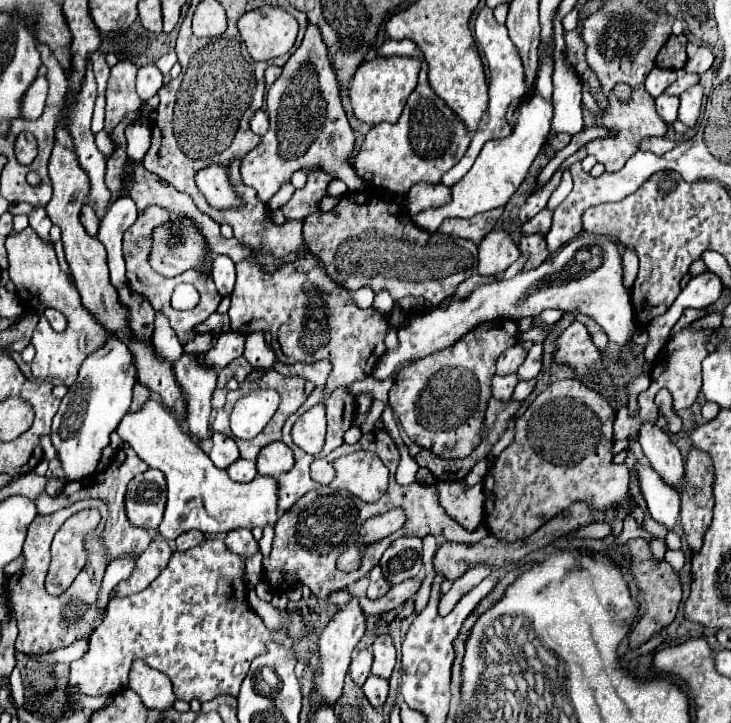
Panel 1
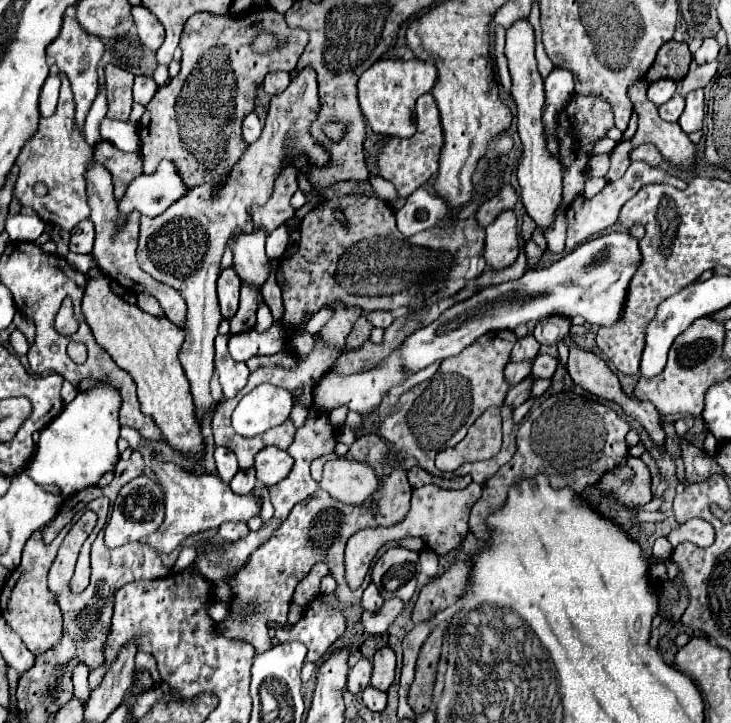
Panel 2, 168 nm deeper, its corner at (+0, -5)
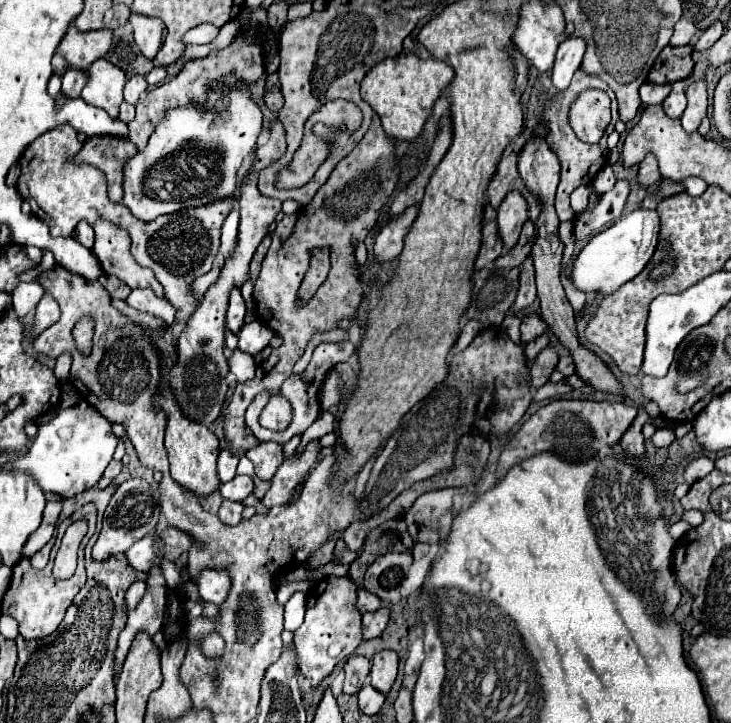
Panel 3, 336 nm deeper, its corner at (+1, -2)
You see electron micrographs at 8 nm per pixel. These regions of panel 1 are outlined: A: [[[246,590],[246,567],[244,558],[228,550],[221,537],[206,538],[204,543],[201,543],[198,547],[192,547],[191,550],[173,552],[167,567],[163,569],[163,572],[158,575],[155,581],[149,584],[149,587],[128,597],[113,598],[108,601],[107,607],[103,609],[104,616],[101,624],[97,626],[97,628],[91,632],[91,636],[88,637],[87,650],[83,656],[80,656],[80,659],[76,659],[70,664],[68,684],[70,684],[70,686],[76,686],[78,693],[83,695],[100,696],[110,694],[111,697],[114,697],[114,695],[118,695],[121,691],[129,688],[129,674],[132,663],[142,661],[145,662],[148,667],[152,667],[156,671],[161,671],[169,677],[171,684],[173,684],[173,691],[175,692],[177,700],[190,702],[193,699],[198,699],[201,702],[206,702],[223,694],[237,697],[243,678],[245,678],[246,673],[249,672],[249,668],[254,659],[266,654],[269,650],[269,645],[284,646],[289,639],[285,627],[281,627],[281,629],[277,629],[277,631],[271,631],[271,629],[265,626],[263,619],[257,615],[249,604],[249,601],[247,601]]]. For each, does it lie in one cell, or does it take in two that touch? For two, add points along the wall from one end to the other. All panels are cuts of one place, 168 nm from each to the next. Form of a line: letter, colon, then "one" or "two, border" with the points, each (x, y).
A: one

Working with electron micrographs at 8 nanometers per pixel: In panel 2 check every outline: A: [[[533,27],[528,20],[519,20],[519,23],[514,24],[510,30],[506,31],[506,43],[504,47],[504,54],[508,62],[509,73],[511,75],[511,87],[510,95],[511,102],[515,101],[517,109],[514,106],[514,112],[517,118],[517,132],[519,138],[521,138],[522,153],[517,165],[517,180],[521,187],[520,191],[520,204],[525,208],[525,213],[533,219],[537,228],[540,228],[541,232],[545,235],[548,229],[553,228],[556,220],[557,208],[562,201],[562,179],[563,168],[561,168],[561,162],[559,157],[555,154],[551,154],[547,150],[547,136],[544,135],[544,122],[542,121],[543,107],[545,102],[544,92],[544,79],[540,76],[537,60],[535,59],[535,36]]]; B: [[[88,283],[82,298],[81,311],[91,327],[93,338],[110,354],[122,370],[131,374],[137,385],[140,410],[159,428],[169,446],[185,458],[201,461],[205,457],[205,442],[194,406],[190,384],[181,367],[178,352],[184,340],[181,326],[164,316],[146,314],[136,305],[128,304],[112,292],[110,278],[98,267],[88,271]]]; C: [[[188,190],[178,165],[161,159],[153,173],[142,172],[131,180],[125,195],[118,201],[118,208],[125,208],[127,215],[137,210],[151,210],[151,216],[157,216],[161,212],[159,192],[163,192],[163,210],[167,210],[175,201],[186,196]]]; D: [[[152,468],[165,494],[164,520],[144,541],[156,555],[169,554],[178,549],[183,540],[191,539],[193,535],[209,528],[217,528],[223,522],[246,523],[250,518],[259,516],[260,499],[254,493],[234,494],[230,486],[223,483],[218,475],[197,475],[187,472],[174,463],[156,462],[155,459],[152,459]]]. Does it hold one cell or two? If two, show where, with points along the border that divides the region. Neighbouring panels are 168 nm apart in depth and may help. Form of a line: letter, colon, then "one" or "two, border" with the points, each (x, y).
A: one
B: one
C: one
D: one

